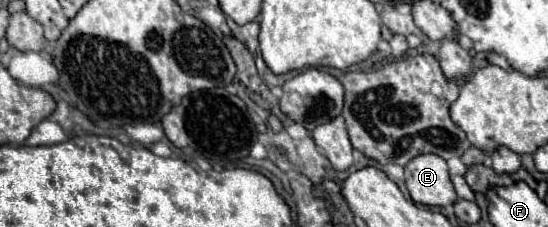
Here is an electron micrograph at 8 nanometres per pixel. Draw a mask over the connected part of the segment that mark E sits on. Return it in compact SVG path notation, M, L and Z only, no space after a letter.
M422 154L406 166L406 188L416 204L450 206L458 200L448 176L446 160L434 154Z

